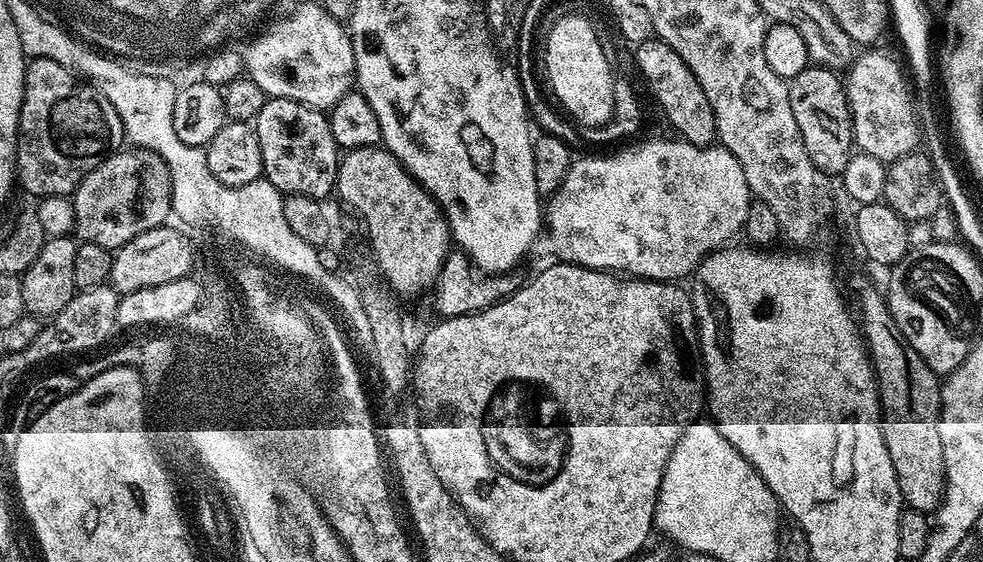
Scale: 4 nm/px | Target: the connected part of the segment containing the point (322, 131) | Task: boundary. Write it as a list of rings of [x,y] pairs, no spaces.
[[[285,96],[265,99],[262,110],[257,114],[254,127],[258,146],[262,150],[264,176],[282,194],[290,196],[309,196],[321,202],[333,195],[336,186],[336,170],[340,166],[341,153],[334,142],[334,134],[330,134],[328,117],[319,108],[310,108],[296,100],[287,100]]]

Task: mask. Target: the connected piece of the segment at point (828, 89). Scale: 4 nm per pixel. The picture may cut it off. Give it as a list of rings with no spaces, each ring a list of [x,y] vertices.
[[[809,66],[802,70],[794,79],[787,81],[790,94],[790,110],[794,110],[794,122],[798,122],[798,134],[802,134],[802,142],[806,146],[806,154],[810,154],[812,164],[821,173],[843,173],[848,159],[854,154],[852,139],[852,115],[848,105],[848,89],[845,81],[840,80],[835,71],[823,66]]]

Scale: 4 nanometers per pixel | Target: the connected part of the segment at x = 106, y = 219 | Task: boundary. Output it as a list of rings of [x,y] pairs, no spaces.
[[[135,146],[127,150],[129,152],[116,150],[105,156],[97,168],[90,170],[90,174],[82,178],[82,182],[71,197],[76,219],[74,232],[83,243],[115,250],[130,242],[130,238],[138,238],[138,234],[146,230],[161,227],[167,221],[164,219],[169,219],[172,211],[172,179],[168,167],[156,152]]]

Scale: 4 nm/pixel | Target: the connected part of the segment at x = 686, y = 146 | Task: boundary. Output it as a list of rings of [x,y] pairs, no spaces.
[[[671,138],[672,140],[644,140],[637,148],[624,148],[613,156],[584,156],[581,160],[573,159],[565,180],[556,192],[550,196],[546,204],[546,236],[552,239],[552,248],[559,259],[565,264],[580,264],[584,268],[599,268],[602,272],[627,274],[632,278],[646,280],[663,280],[665,282],[680,282],[691,277],[700,265],[701,260],[713,252],[723,249],[729,243],[731,236],[740,236],[748,207],[752,205],[753,194],[748,188],[746,174],[742,174],[742,165],[734,154],[719,146],[701,146],[688,140]]]

